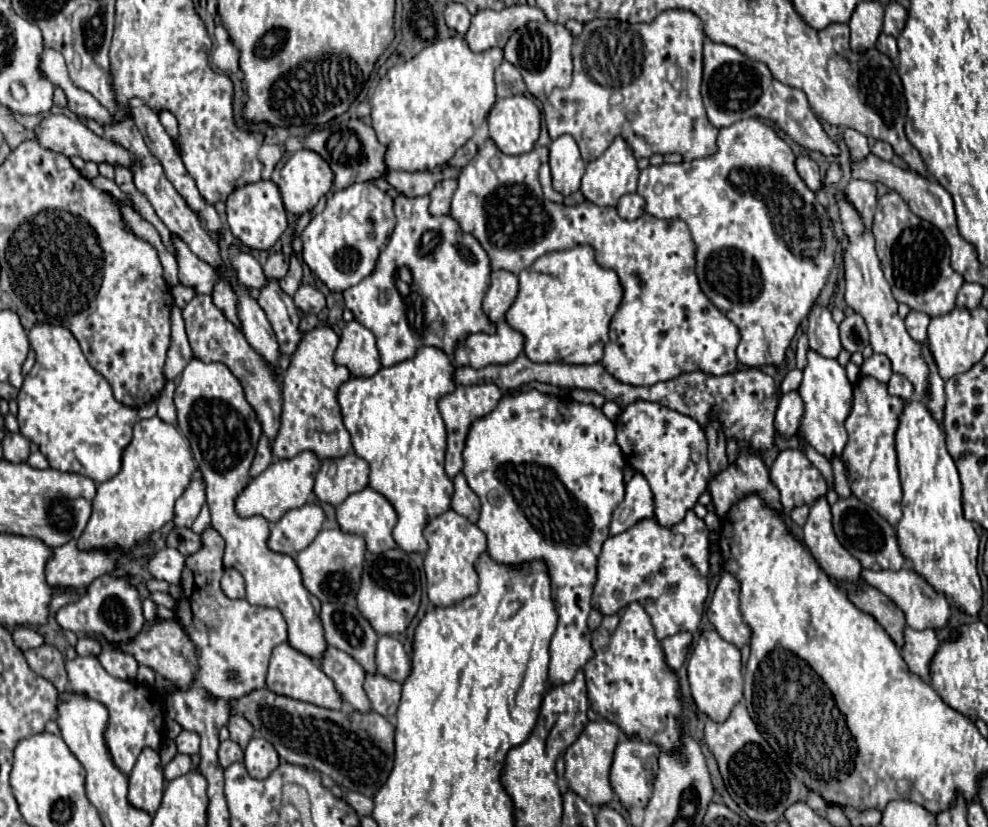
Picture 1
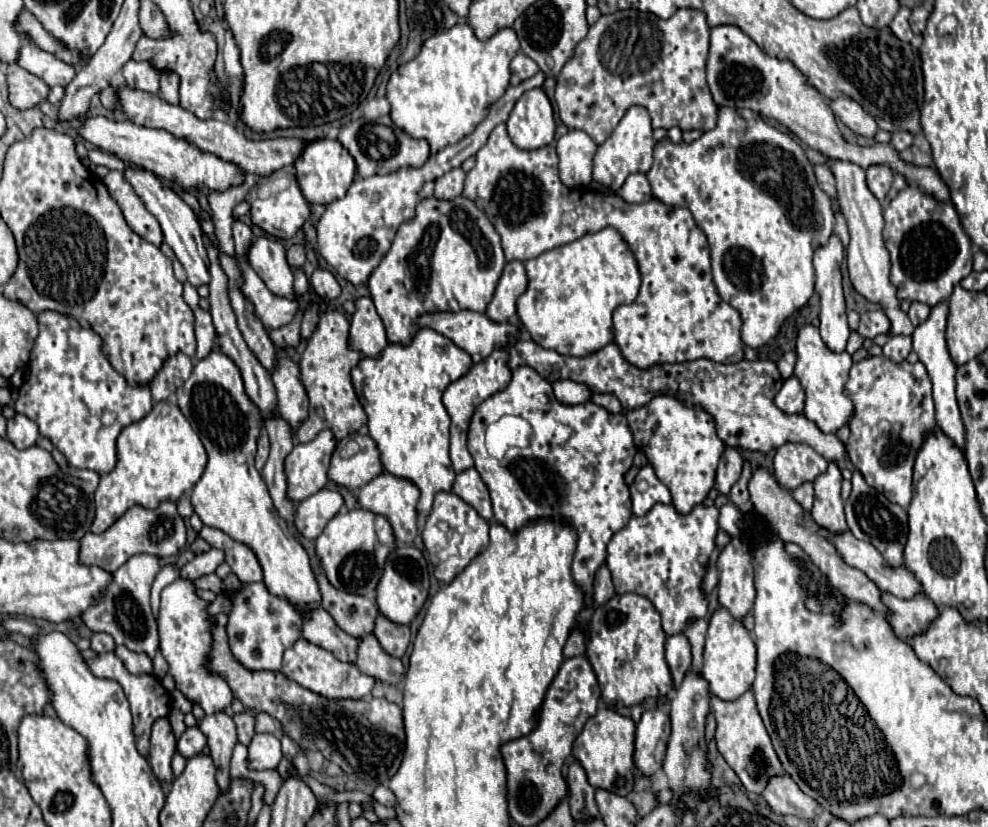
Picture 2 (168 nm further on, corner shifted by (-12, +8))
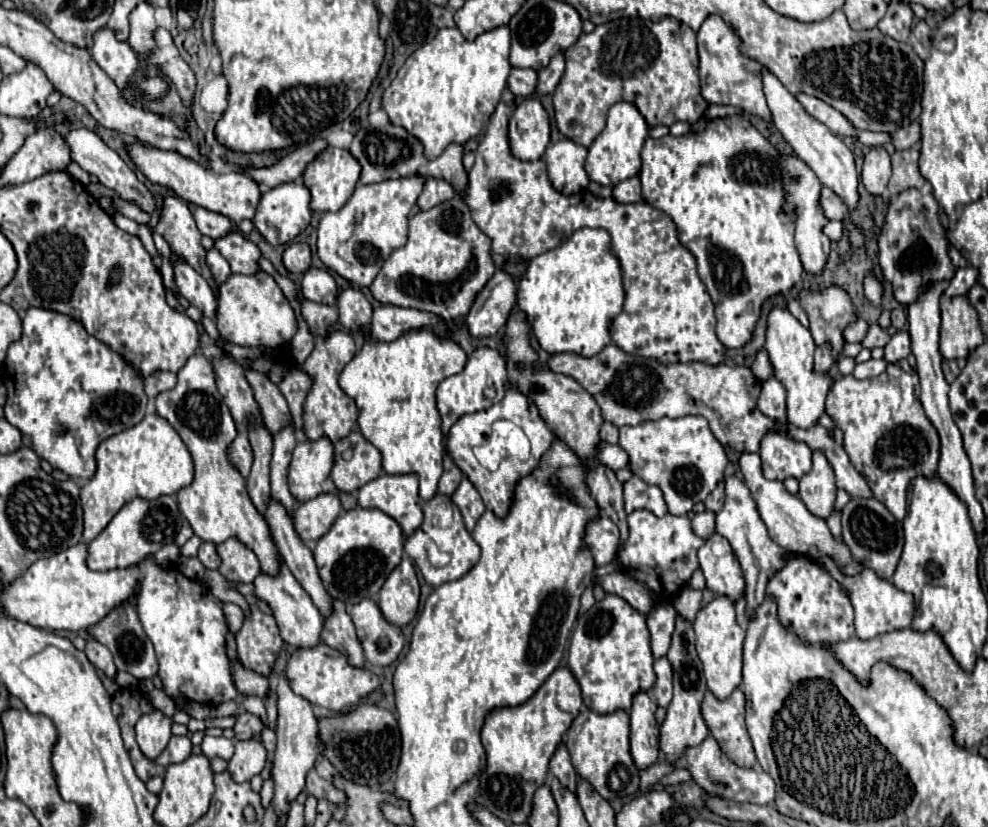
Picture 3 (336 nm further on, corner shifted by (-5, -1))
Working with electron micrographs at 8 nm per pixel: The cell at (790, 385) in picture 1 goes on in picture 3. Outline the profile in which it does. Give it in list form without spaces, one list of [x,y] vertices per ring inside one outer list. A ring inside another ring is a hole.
[[[760,350],[758,354],[756,354],[756,360],[754,360],[754,364],[752,364],[752,372],[754,372],[754,376],[758,378],[758,380],[766,380],[766,378],[772,378],[772,370],[770,370],[770,358],[768,358],[768,354],[766,354],[766,350]]]

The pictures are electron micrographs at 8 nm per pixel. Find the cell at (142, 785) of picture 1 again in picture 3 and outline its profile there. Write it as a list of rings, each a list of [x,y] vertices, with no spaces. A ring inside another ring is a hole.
[[[158,710],[146,714],[138,720],[136,740],[146,758],[156,760],[158,754],[162,754],[162,750],[166,748],[166,742],[172,738],[170,726],[172,726],[172,720]]]

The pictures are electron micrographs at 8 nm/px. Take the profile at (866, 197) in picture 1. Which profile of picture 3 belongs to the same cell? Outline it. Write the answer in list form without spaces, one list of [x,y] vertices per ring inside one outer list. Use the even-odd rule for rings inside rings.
[[[872,148],[862,166],[862,184],[872,196],[882,196],[886,192],[886,184],[890,178],[890,156],[882,148]]]

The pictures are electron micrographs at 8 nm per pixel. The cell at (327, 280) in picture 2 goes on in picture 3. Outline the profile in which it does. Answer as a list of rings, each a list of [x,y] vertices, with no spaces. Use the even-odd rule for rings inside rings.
[[[310,268],[304,274],[300,290],[302,290],[302,296],[306,300],[318,302],[318,304],[334,306],[336,298],[338,298],[338,290],[336,290],[334,278],[326,270],[318,270],[318,268]]]

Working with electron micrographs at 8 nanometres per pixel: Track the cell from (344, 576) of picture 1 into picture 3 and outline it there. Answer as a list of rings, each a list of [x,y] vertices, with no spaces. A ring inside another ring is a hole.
[[[354,508],[340,514],[312,550],[326,592],[346,606],[354,606],[362,598],[376,598],[384,580],[402,558],[402,542],[404,534],[396,520],[380,510]]]

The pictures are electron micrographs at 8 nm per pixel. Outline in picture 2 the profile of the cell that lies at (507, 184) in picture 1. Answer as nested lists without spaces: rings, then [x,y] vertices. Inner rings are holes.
[[[499,123],[489,135],[485,147],[477,153],[475,167],[467,173],[463,195],[469,197],[475,205],[481,205],[485,213],[491,217],[495,231],[501,235],[501,245],[507,261],[529,261],[543,251],[553,247],[567,245],[585,233],[595,233],[603,227],[615,227],[629,247],[635,253],[639,273],[641,273],[641,289],[633,303],[625,307],[617,307],[613,313],[613,329],[615,343],[621,347],[623,357],[645,369],[655,363],[685,363],[693,359],[711,359],[717,363],[737,363],[743,359],[743,341],[741,341],[741,317],[739,313],[721,301],[713,281],[711,281],[711,263],[709,263],[709,245],[705,233],[693,221],[693,215],[685,207],[671,207],[661,203],[659,199],[651,199],[647,203],[631,205],[625,203],[619,195],[595,193],[585,189],[583,193],[575,193],[565,187],[559,179],[557,169],[557,153],[555,144],[550,144],[535,151],[523,151],[515,147],[507,135],[505,123]]]

